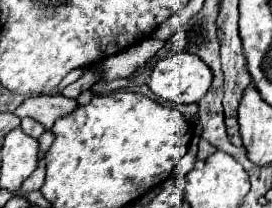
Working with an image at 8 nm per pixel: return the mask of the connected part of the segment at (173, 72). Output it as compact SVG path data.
M193 53L169 55L151 69L149 89L163 101L197 103L211 85L211 69Z

